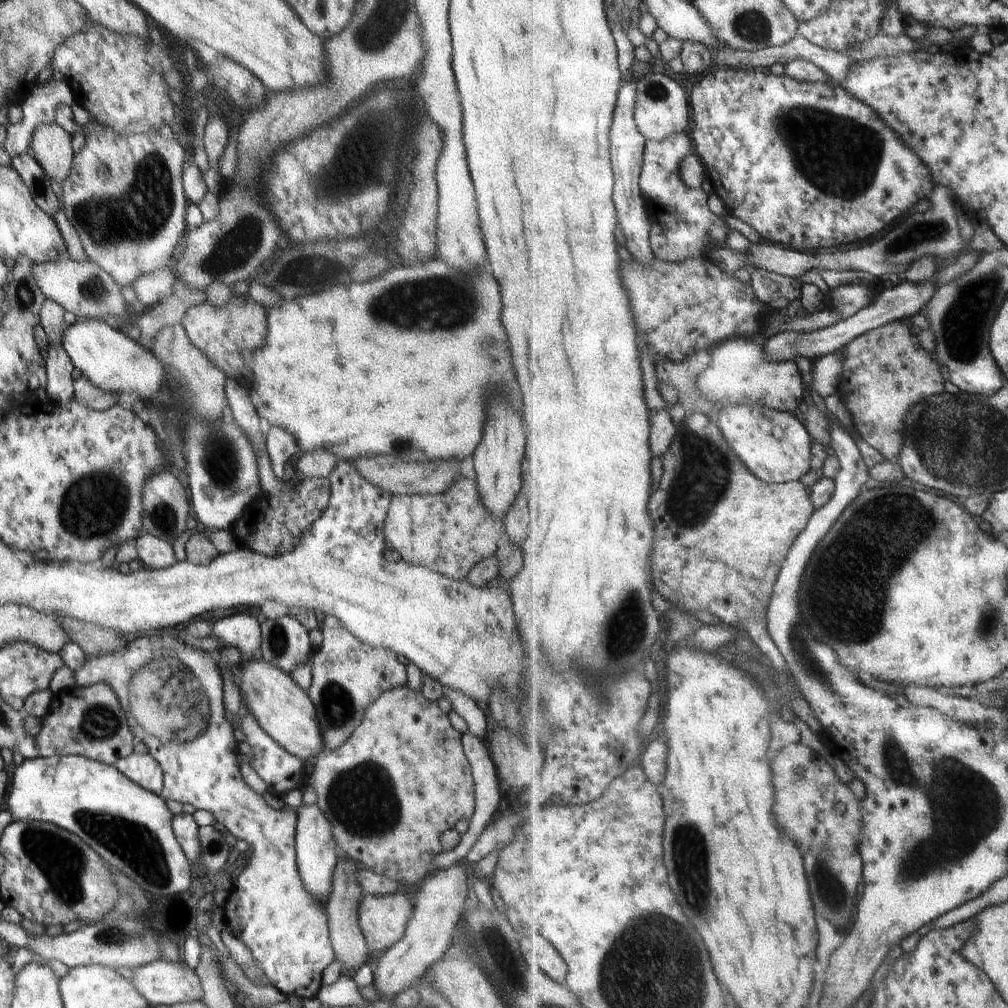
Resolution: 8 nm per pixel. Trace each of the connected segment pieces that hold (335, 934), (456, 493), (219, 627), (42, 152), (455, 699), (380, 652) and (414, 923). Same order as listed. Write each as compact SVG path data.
M339 852L337 863L334 865L329 899L327 900L326 914L328 915L328 928L337 959L342 961L343 972L352 974L354 970L365 964L369 958L370 950L367 947L365 936L362 934L359 925L359 910L362 899L366 896L359 883L358 873L360 864L352 857L346 856L344 852Z
M460 475L458 480L453 482L453 485L446 489L446 492L437 494L437 495L392 495L391 503L389 509L387 510L387 517L384 525L384 534L385 540L388 540L392 546L398 552L400 552L401 560L409 565L418 565L440 576L445 576L451 578L452 580L464 581L467 578L467 574L472 570L473 566L476 566L481 560L490 558L497 551L498 541L502 538L502 535L505 533L505 528L503 521L497 519L495 516L492 516L482 504L482 499L480 498L480 493L475 480L468 479Z
M236 613L219 619L213 624L213 636L223 638L225 646L236 646L244 661L261 658L261 624L248 613Z
M58 123L39 124L30 139L30 150L52 181L61 182L68 176L75 153L70 133Z
M443 686L443 696L452 703L453 709L466 720L468 734L477 736L482 742L486 732L486 716L478 703L461 692Z
M326 615L322 622L323 643L314 650L312 660L312 680L307 695L314 703L317 721L321 730L324 750L336 750L344 744L358 728L366 709L383 692L406 685L406 667L396 658L397 654L388 649L372 648L351 633L337 616Z
M452 865L430 874L418 884L414 897L415 911L405 935L379 959L373 985L382 998L396 998L398 993L415 987L419 979L436 961L442 959L449 948L454 925L464 915L463 904L468 892L464 868Z

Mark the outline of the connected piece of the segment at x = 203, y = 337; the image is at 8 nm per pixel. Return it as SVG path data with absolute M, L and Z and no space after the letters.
M233 294L231 299L220 308L216 308L208 301L190 307L186 311L186 314L184 314L181 325L190 342L196 348L199 348L206 355L206 358L211 360L212 364L215 364L216 368L219 368L228 379L234 379L240 382L248 391L252 390L253 382L250 379L251 368L247 360L243 357L243 353L253 353L266 344L267 310L265 307L249 299L244 300L243 296L237 297Z

